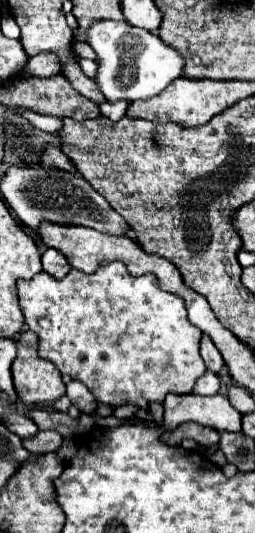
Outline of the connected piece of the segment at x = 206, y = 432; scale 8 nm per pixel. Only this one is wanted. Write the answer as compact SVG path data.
M183 423L175 431L165 433L161 439L165 443L169 443L169 445L177 445L177 443L181 443L187 437L193 439L193 441L197 441L199 445L205 445L205 447L219 443L219 431L215 431L211 427L203 427L199 423Z

